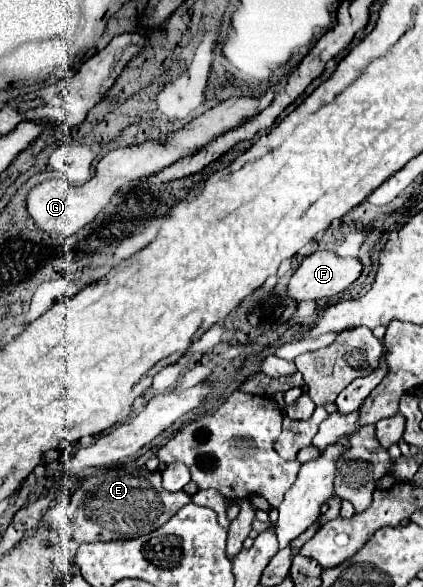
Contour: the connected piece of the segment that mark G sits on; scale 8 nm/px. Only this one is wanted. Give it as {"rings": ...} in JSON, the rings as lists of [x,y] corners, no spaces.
{"rings":[[[273,88],[269,92],[255,92],[253,96],[229,98],[225,102],[217,104],[215,108],[207,110],[203,116],[195,118],[183,130],[177,130],[175,134],[167,136],[165,142],[149,140],[149,142],[143,142],[143,144],[137,144],[137,146],[111,150],[109,154],[105,154],[99,160],[95,176],[89,182],[85,182],[83,186],[71,186],[65,180],[47,180],[47,182],[35,186],[29,192],[29,196],[27,196],[27,212],[29,212],[29,216],[35,222],[35,226],[41,232],[59,234],[63,238],[69,238],[79,228],[89,224],[109,204],[111,196],[123,184],[147,178],[151,174],[163,170],[165,166],[171,166],[175,160],[179,160],[179,156],[189,156],[189,152],[197,152],[199,148],[203,148],[203,144],[207,144],[207,140],[211,140],[219,132],[229,132],[231,128],[239,126],[243,120],[251,118],[255,112],[261,112],[263,108],[267,108],[267,104],[275,96],[275,92],[277,92],[277,88]]]}

